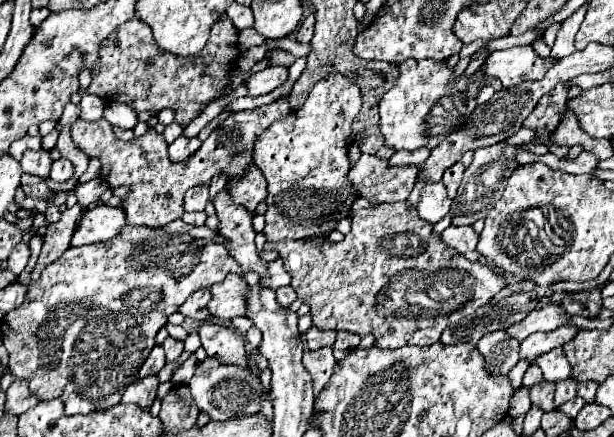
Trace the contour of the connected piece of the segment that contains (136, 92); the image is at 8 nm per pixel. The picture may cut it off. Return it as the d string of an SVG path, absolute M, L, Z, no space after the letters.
M136 17L118 27L114 35L102 43L102 51L98 53L98 73L92 77L90 87L80 91L80 95L90 93L104 101L120 101L138 113L174 109L174 123L186 127L212 99L224 93L228 75L236 67L238 57L238 29L228 17L214 23L206 49L194 57L178 57L160 51L152 37L152 29Z

